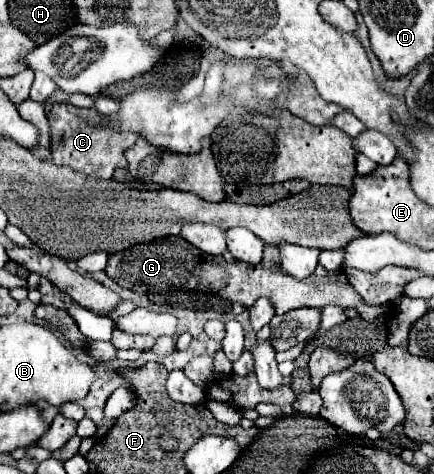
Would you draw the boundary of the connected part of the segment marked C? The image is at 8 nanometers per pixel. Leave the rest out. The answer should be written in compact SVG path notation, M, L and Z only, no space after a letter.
M55 104L51 108L51 112L47 114L47 118L49 118L49 126L51 126L51 156L53 156L55 164L69 166L77 172L83 172L83 174L95 176L95 178L111 178L117 168L127 168L125 150L135 144L137 134L133 134L133 132L115 132L115 130L101 128L99 122L103 120L103 116L97 110L77 108L77 106L71 106L71 104Z

